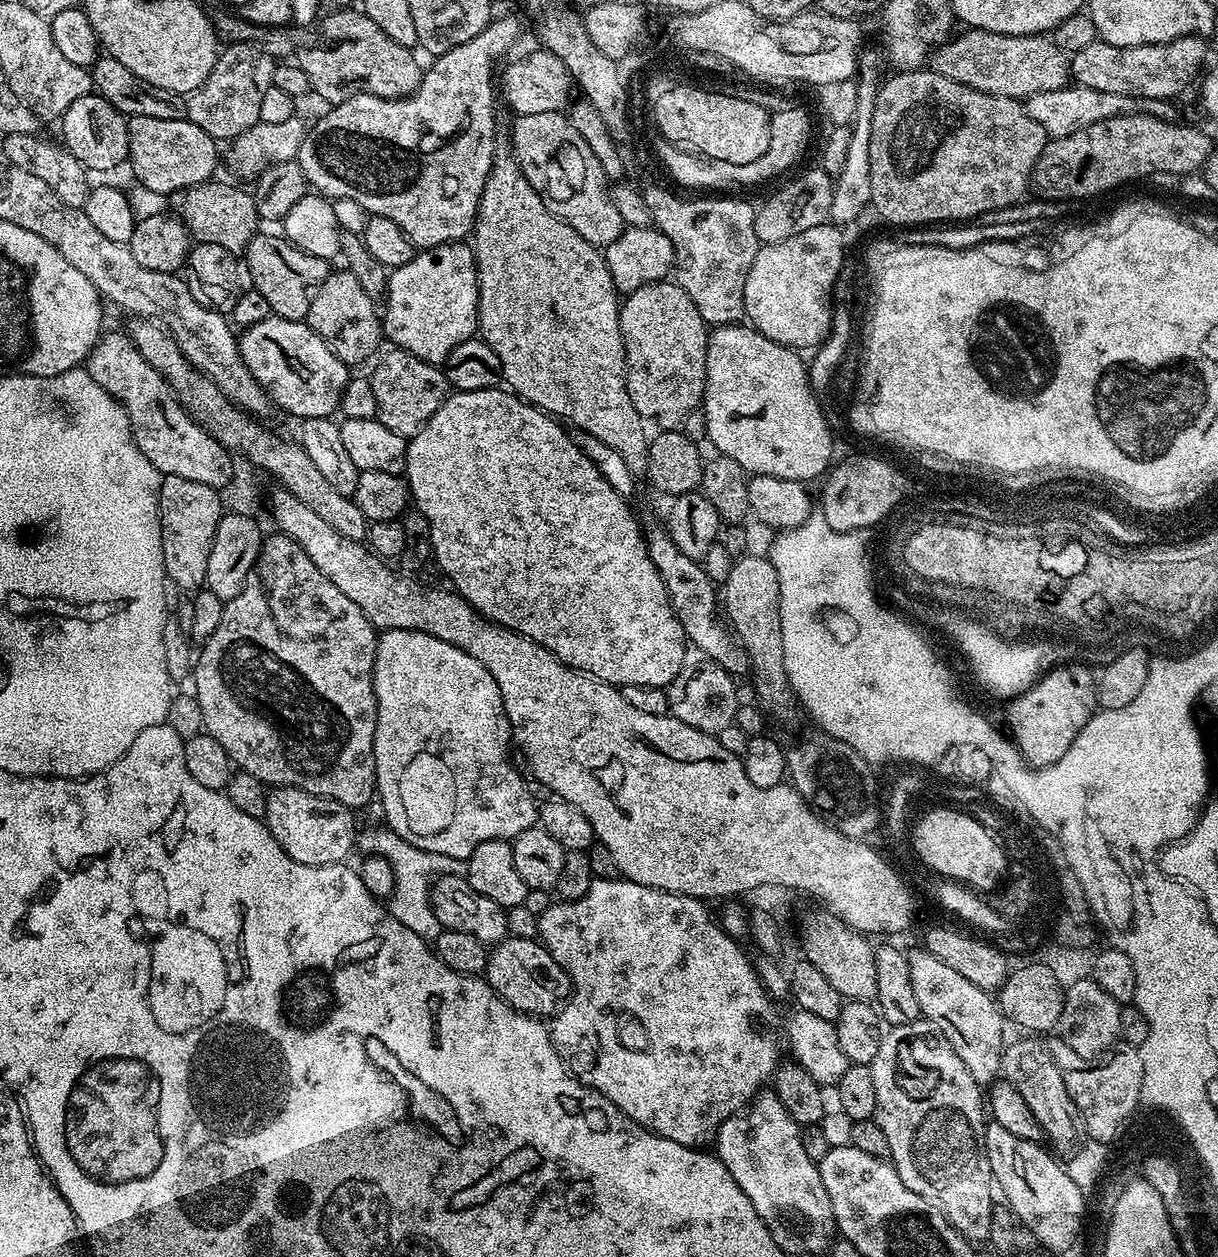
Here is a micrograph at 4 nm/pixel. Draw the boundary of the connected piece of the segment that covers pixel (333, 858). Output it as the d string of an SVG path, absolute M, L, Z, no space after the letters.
M276 786L268 792L262 819L290 858L306 866L326 866L345 863L352 848L354 852L357 847L358 827L352 816L355 816L353 809L326 796L311 796L299 786Z

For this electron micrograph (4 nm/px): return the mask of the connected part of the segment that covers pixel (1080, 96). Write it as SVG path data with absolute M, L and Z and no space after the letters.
M1073 83L1071 86L1063 88L1039 92L1027 97L1023 101L1023 105L1030 114L1030 118L1034 118L1034 122L1038 122L1042 126L1042 130L1046 130L1049 137L1052 138L1069 136L1074 130L1080 130L1106 118L1130 116L1133 112L1141 111L1141 108L1143 108L1143 111L1150 113L1151 116L1157 116L1163 120L1173 119L1174 116L1171 108L1173 105L1167 100L1146 100L1142 104L1142 101L1133 96L1110 94L1109 92L1094 90L1090 86L1082 86L1078 83Z

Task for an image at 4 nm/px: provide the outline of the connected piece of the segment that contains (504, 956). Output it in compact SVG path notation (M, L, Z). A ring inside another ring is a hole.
M507 935L488 953L486 979L509 1008L537 1018L552 1018L572 994L572 978L539 939Z

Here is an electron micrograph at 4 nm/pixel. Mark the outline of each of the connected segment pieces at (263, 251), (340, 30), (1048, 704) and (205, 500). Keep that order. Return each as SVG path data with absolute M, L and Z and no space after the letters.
M264 230L257 231L248 247L242 253L246 265L246 276L251 287L270 302L273 316L281 316L287 320L304 320L310 310L310 302L314 302L314 294L318 294L318 286L326 282L330 271L329 261L311 256L296 247L283 235L271 236Z
M336 10L332 12L340 24L332 28L332 36L328 36L328 44L320 44L320 48L312 46L312 52L301 52L298 56L298 65L306 72L309 86L315 94L328 100L331 96L341 95L339 84L356 84L361 92L369 92L378 98L399 100L412 95L420 89L422 81L422 67L416 61L416 52L413 49L394 42L370 17L363 11L347 12Z
M1068 662L1045 672L1031 688L1007 705L1007 731L1019 748L1021 757L1033 769L1039 770L1058 762L1097 711L1097 677L1090 669L1074 663Z
M164 476L160 481L158 503L160 505L160 529L162 530L162 550L164 551L164 575L180 588L200 590L205 587L206 562L210 558L212 543L216 537L216 526L222 515L220 508L221 493L210 486L202 486L202 482L192 482L190 478Z

